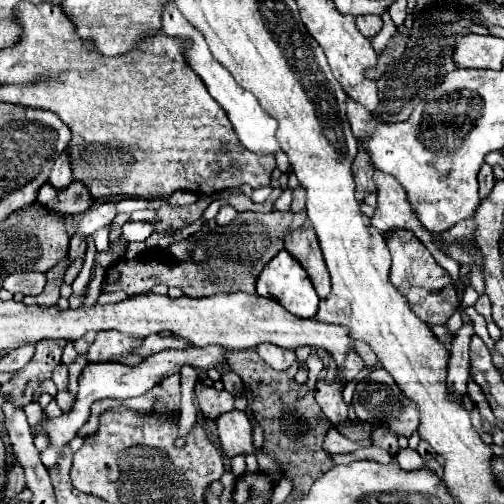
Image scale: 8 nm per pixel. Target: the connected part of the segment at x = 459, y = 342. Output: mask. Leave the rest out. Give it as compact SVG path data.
M463 324L461 330L455 334L455 344L451 346L451 358L447 366L447 388L449 388L449 394L457 398L461 398L461 394L467 394L471 336L473 336L473 326Z

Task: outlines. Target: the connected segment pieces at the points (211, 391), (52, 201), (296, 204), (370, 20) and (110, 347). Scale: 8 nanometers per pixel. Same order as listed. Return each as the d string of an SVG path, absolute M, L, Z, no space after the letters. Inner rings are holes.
M201 380L195 382L195 398L199 400L199 410L205 416L211 416L211 419L216 419L219 414L233 410L233 396L229 392L219 392L213 386L203 386Z
M73 182L63 192L51 188L51 184L43 184L39 194L37 194L35 204L41 206L41 208L47 208L49 212L81 214L93 204L93 200L91 200L87 188L83 188L83 184L75 184Z
M297 186L293 190L293 202L291 202L291 212L303 212L305 210L305 188Z
M357 16L357 28L365 38L373 38L383 26L383 20L379 16Z
M103 330L97 334L95 342L91 344L87 352L87 364L97 364L97 362L107 362L117 356L129 356L133 350L137 350L143 344L143 340L117 332L117 330Z

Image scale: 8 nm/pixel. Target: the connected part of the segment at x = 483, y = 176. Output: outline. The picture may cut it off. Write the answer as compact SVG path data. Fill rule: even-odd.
M483 164L481 170L479 170L479 196L485 198L491 188L493 188L493 172L491 172L491 166L489 164Z

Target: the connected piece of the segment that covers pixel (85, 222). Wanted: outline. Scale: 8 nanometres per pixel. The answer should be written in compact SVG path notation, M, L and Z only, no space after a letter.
M111 198L109 202L95 202L93 208L89 208L79 220L77 220L77 226L75 226L75 236L91 236L95 234L99 228L107 226L113 218L115 218L115 202L117 198Z

